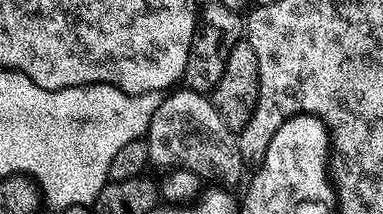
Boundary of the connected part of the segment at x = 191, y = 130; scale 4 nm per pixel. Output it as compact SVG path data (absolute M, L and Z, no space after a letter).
M176 89L165 94L148 120L146 142L149 164L153 168L192 170L200 180L210 181L212 185L225 183L232 187L239 181L240 174L246 171L236 141L233 128L222 121L211 98L198 91Z

